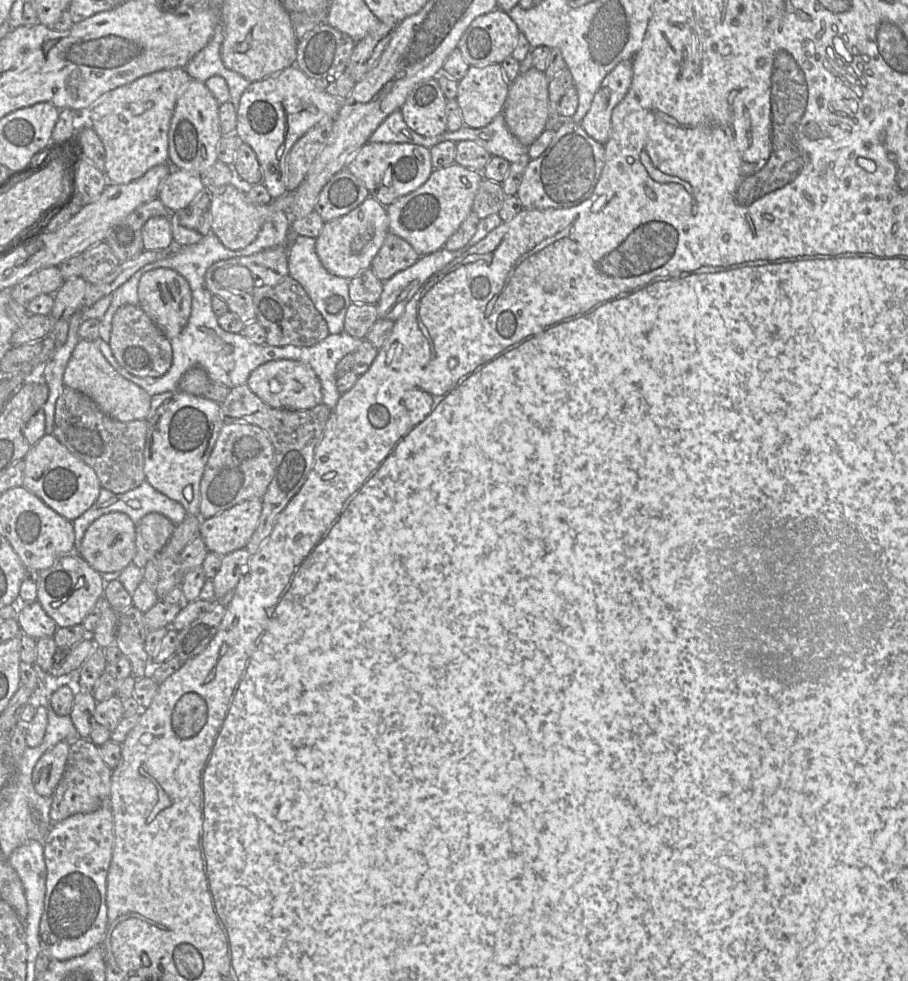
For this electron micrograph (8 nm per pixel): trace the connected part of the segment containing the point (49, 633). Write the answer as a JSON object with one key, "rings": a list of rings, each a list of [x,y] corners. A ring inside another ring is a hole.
{"rings":[[[38,601],[18,604],[16,620],[22,634],[35,640],[44,637],[53,638],[58,628],[55,621],[47,615]]]}

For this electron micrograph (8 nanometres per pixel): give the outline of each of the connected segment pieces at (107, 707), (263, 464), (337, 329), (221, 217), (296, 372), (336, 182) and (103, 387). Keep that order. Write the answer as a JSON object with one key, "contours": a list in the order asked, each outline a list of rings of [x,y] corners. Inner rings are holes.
{"contours":[[[[112,695],[110,698],[97,702],[92,717],[92,727],[89,739],[101,746],[110,740],[118,723],[123,717],[122,700]]],[[[225,423],[201,479],[201,519],[213,517],[251,499],[262,499],[274,475],[274,448],[268,434],[252,424]]],[[[290,229],[290,244],[287,248],[289,275],[298,281],[305,289],[313,302],[315,308],[322,315],[327,323],[330,334],[338,334],[344,331],[344,320],[347,309],[351,305],[349,297],[349,279],[329,273],[322,265],[316,252],[316,239],[295,235]],[[332,296],[341,296],[344,299],[344,306],[340,312],[330,314],[327,310],[328,299]]],[[[232,184],[211,194],[211,231],[230,250],[240,250],[250,245],[259,235],[263,224],[274,213],[272,202],[266,205],[253,203],[245,192]]],[[[273,360],[255,369],[247,385],[264,403],[272,408],[310,410],[323,401],[322,386],[312,368],[295,360]]],[[[345,168],[323,187],[315,211],[328,222],[349,213],[369,196],[364,182]]],[[[80,339],[68,361],[64,385],[88,395],[106,415],[117,421],[130,422],[150,417],[151,396],[122,377],[107,361],[95,341]]]]}

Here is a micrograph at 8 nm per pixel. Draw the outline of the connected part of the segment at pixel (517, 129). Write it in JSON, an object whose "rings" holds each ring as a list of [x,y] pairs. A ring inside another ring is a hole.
{"rings":[[[532,67],[524,73],[519,73],[510,82],[503,114],[510,132],[525,146],[529,147],[546,129],[549,117],[549,80],[544,72]]]}

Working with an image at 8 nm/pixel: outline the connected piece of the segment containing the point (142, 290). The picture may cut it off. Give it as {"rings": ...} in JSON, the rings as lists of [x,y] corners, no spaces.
{"rings":[[[157,268],[146,272],[138,287],[139,305],[159,327],[165,336],[176,338],[188,323],[192,308],[192,292],[187,280],[169,268]]]}

